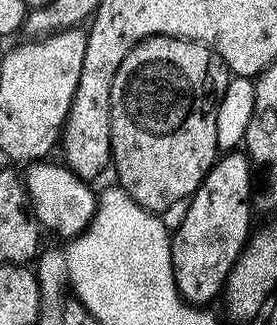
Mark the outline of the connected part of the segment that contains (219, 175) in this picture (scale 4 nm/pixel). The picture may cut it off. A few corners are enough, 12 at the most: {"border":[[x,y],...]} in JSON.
{"border":[[218,155],[169,245],[175,286],[209,306],[251,235],[253,165]]}

